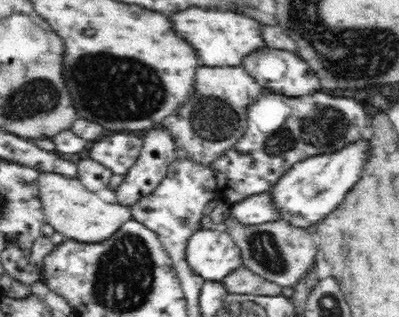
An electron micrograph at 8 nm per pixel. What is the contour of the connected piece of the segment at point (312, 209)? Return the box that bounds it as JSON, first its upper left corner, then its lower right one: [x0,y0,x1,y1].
[268,138,367,230]

